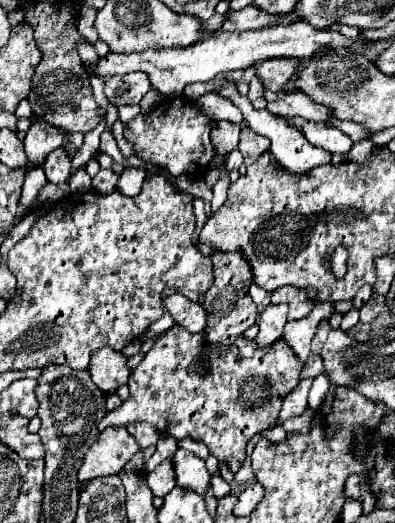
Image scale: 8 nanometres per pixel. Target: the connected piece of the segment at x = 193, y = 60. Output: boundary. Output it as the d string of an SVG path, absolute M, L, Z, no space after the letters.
M297 20L293 24L277 24L269 28L259 28L259 30L217 30L215 34L203 36L201 40L193 42L187 48L155 48L147 52L133 52L133 54L115 54L109 52L107 56L99 58L95 64L93 72L107 80L113 74L125 76L129 72L145 72L161 94L165 96L181 96L183 88L191 82L209 82L221 72L231 72L239 70L245 66L251 66L261 60L271 60L271 58L309 58L313 52L325 48L325 46L341 46L347 44L349 40L341 36L339 32L327 30L327 32L317 32L311 24L305 24L303 20Z

